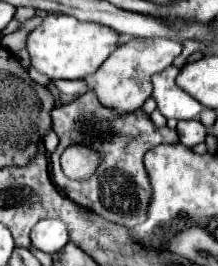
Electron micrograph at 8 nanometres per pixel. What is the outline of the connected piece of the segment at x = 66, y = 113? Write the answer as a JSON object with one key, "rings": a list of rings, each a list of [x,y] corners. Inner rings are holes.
{"rings":[[[86,92],[78,100],[74,100],[70,104],[62,104],[60,108],[54,108],[52,122],[54,122],[54,132],[60,138],[56,152],[50,156],[52,180],[56,182],[56,186],[74,202],[94,210],[96,214],[104,216],[106,220],[110,220],[114,224],[122,224],[126,228],[142,224],[146,220],[146,212],[148,212],[148,204],[150,204],[150,178],[146,174],[142,158],[150,148],[154,148],[158,144],[178,142],[176,130],[170,130],[168,126],[156,128],[150,122],[150,116],[142,114],[140,110],[134,114],[118,116],[118,114],[106,110],[94,98],[94,92]],[[72,142],[74,144],[84,142],[84,144],[94,146],[94,150],[104,152],[104,162],[96,170],[92,180],[78,182],[78,180],[70,180],[64,176],[64,172],[60,168],[60,154]]]}

